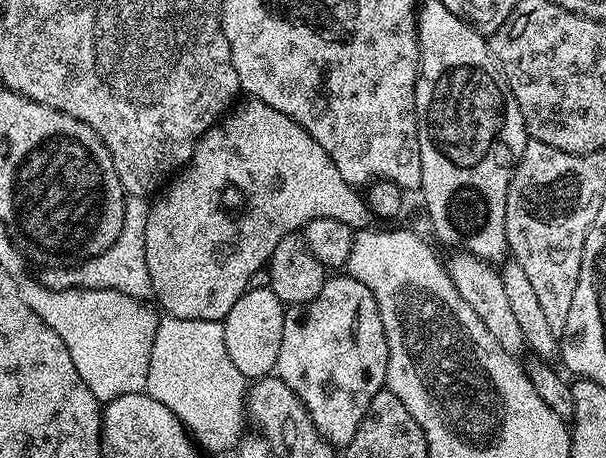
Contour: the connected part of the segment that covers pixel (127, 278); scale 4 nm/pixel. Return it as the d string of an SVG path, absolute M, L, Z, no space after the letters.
M127 196L124 210L124 226L117 235L116 242L100 255L69 265L70 268L44 268L38 273L39 283L52 290L70 288L112 289L128 294L137 300L147 301L153 297L152 280L149 277L147 255L145 253L145 231L150 213L149 201L142 196Z

